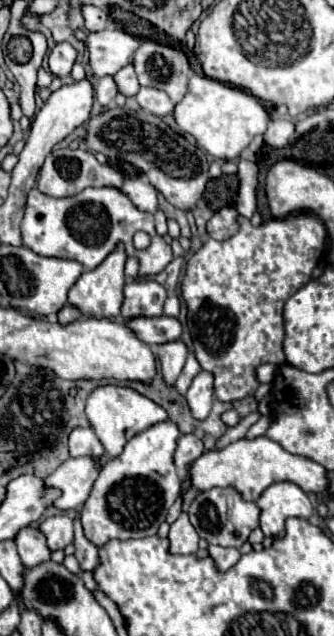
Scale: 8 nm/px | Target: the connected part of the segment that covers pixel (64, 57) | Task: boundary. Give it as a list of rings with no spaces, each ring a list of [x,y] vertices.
[[[57,43],[49,55],[49,69],[57,77],[67,77],[77,59],[77,49],[71,43]]]

